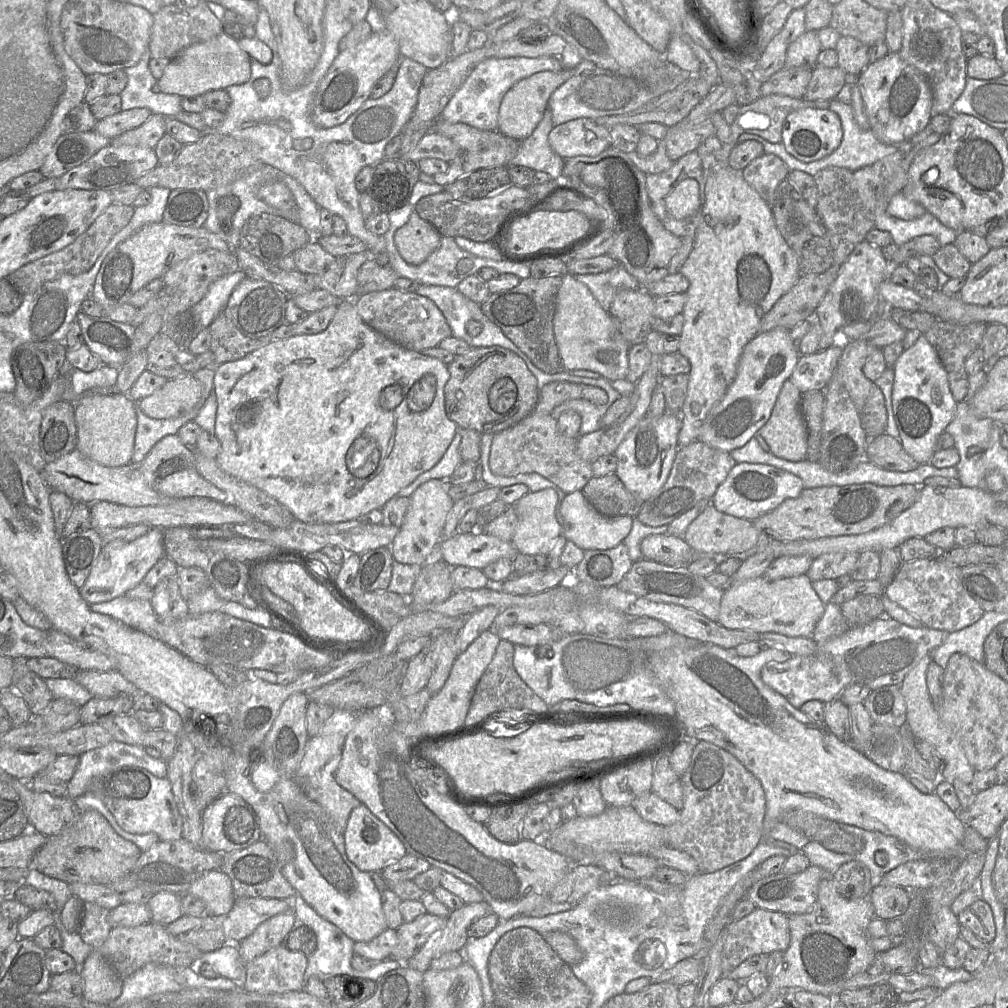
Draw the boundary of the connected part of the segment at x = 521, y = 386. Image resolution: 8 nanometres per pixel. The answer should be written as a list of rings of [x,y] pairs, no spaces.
[[[489,346],[489,347],[479,347],[470,348],[468,351],[460,354],[454,355],[453,361],[447,365],[450,377],[448,382],[444,387],[444,400],[445,400],[445,412],[447,417],[456,423],[459,429],[471,429],[482,434],[496,434],[507,428],[512,427],[517,424],[527,416],[529,416],[537,405],[539,398],[539,389],[537,387],[537,379],[528,369],[525,362],[514,352],[502,348],[500,346]]]

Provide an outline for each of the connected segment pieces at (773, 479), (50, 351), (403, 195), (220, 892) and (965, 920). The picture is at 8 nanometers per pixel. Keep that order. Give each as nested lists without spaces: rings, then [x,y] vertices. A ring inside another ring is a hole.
[[[736,463],[711,499],[716,510],[753,521],[778,507],[785,499],[797,497],[804,489],[796,475],[771,465]]]
[[[44,341],[25,343],[18,346],[11,356],[11,366],[16,380],[14,395],[21,407],[27,407],[40,399],[50,386],[61,376],[69,349],[64,342]]]
[[[401,157],[385,158],[375,165],[375,174],[367,192],[377,202],[381,212],[389,213],[409,203],[414,185],[419,180],[420,172],[418,163],[414,161]]]
[[[221,869],[204,873],[186,892],[202,900],[211,916],[226,916],[236,899],[231,880]]]
[[[979,898],[958,916],[959,924],[969,928],[984,941],[992,941],[996,934],[994,916],[989,904]]]

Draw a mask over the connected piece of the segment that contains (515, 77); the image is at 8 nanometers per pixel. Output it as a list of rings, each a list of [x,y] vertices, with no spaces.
[[[508,57],[489,58],[478,63],[444,107],[440,118],[450,123],[465,123],[480,130],[498,130],[498,112],[504,95],[520,80],[541,71],[560,71],[563,67],[555,58]]]

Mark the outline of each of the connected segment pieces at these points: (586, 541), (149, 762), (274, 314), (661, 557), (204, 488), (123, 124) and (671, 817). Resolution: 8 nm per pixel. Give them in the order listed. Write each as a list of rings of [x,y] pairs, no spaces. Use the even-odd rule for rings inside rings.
[[[582,491],[566,494],[561,505],[561,531],[567,541],[573,542],[583,551],[607,550],[623,543],[629,534],[633,522],[630,516],[606,518],[599,514],[586,500]]]
[[[112,741],[79,756],[78,767],[66,783],[66,796],[71,800],[84,795],[92,780],[117,769],[138,767],[158,778],[166,778],[168,766],[162,758],[149,756],[142,746]]]
[[[245,277],[233,290],[223,312],[246,337],[260,339],[287,323],[288,298],[289,295],[284,290],[268,281]]]
[[[650,535],[640,544],[642,558],[667,566],[687,565],[694,554],[682,537]]]
[[[168,435],[153,446],[138,467],[147,484],[165,497],[173,499],[205,497],[218,502],[229,502],[224,491],[198,473],[195,455],[195,449],[184,445],[178,435]]]
[[[147,108],[122,110],[117,114],[98,121],[93,130],[113,140],[124,132],[142,125],[151,115],[152,112]]]
[[[652,791],[636,799],[631,806],[644,820],[665,827],[676,823],[680,818],[681,811]]]

